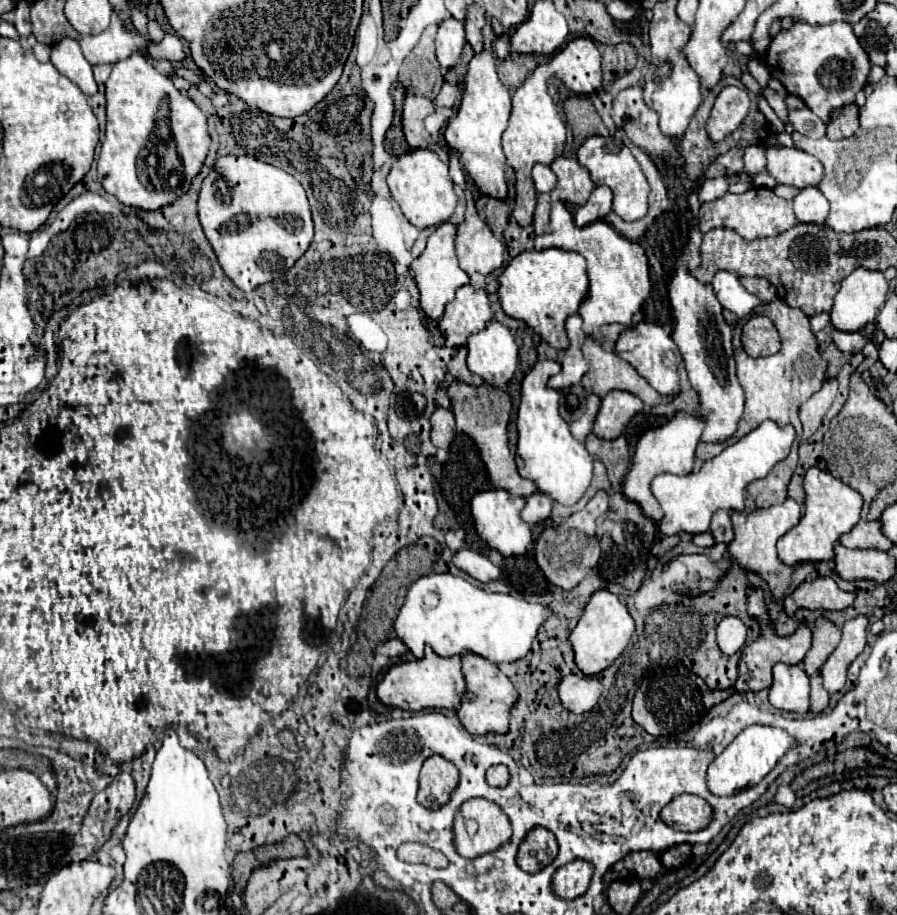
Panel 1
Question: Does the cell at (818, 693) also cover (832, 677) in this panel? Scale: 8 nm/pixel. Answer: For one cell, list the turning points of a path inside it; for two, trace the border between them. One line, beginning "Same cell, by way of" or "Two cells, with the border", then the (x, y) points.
Two cells, with the border (820, 672), (821, 677), (823, 678), (823, 685), (830, 694)

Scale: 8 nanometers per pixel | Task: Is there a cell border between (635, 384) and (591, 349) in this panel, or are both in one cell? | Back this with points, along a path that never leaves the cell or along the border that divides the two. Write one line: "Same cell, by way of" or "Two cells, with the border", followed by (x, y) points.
Same cell, by way of (613, 370)

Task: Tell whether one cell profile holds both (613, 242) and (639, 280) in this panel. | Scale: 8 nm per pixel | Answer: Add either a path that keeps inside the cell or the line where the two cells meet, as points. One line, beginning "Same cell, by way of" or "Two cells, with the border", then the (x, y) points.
Same cell, by way of (642, 278)

